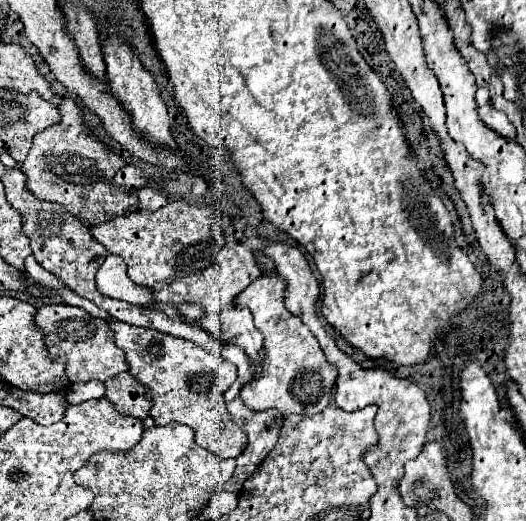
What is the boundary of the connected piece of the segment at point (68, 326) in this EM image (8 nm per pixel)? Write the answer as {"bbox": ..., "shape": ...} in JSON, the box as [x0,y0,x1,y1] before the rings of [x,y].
{"bbox":[34,305,128,383],"shape":[[[42,305],[34,315],[34,325],[44,333],[44,347],[52,359],[66,357],[66,377],[70,383],[88,383],[116,377],[128,371],[124,351],[114,343],[114,335],[104,319],[90,317],[84,309],[70,305]]]}

